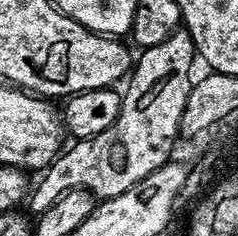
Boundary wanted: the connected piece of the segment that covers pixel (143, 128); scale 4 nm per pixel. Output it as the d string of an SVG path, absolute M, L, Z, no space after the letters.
M178 28L171 32L171 36L167 36L167 40L144 47L140 53L141 55L139 53L136 55L135 65L127 78L129 87L121 94L121 107L115 122L109 128L103 128L99 136L76 139L72 143L74 146L69 151L66 149L58 153L53 163L45 167L38 177L42 178L38 180L34 190L32 187L27 198L27 206L29 202L34 215L42 214L47 208L51 208L51 204L55 204L55 200L59 200L59 196L63 196L68 190L89 190L97 200L114 198L119 196L119 192L127 192L127 188L139 184L139 180L151 176L151 172L155 172L170 161L172 154L169 153L173 150L173 141L181 134L181 117L185 111L191 85L189 73L193 70L193 58L195 62L193 41L188 30Z

